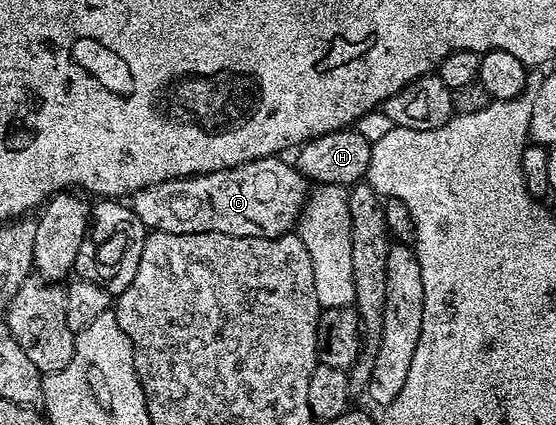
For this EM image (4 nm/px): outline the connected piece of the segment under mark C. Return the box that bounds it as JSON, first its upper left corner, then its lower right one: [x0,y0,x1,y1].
[129,156,309,238]

